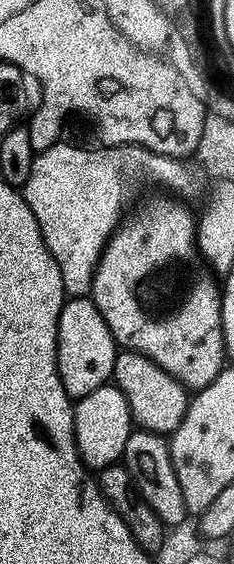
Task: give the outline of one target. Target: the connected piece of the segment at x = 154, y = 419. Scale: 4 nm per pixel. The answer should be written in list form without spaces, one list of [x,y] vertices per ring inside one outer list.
[[[130,349],[118,352],[111,378],[112,384],[123,391],[127,399],[127,407],[131,407],[134,426],[152,433],[171,435],[183,423],[183,415],[191,400],[190,390],[181,384],[179,379],[167,375],[159,363],[155,363],[147,355],[139,355]]]

